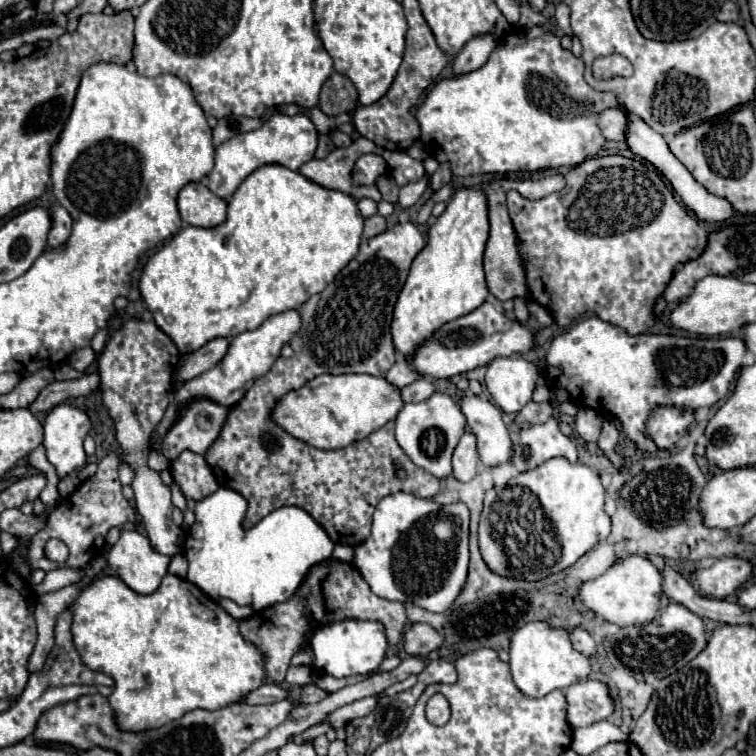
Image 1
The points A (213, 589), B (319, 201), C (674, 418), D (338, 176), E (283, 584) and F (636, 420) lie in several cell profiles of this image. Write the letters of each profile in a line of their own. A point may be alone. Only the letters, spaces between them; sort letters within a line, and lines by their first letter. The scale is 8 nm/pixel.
A E
B
C
D
F

